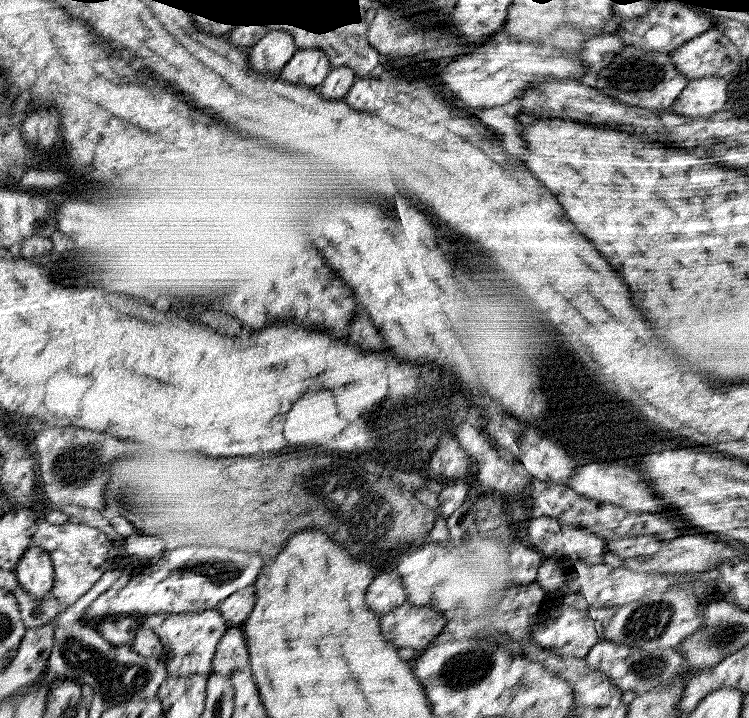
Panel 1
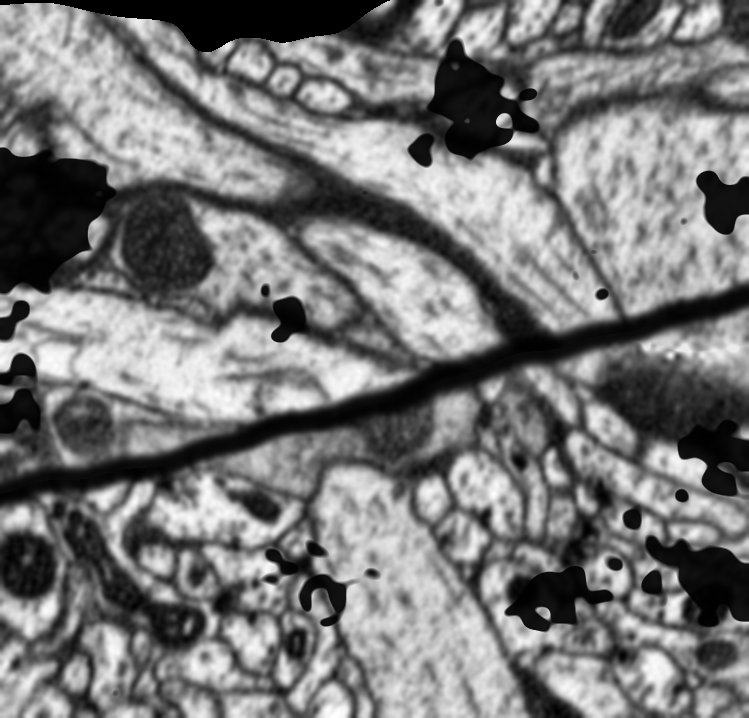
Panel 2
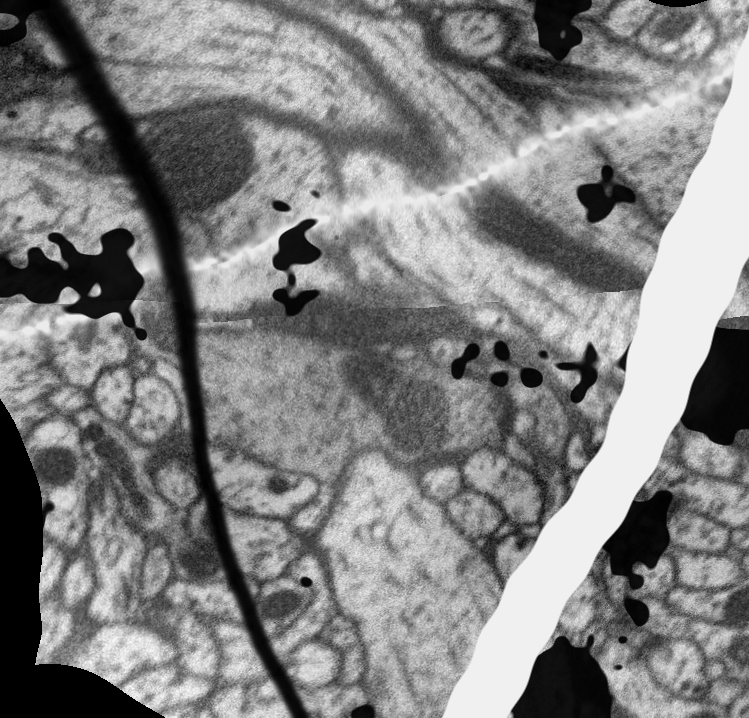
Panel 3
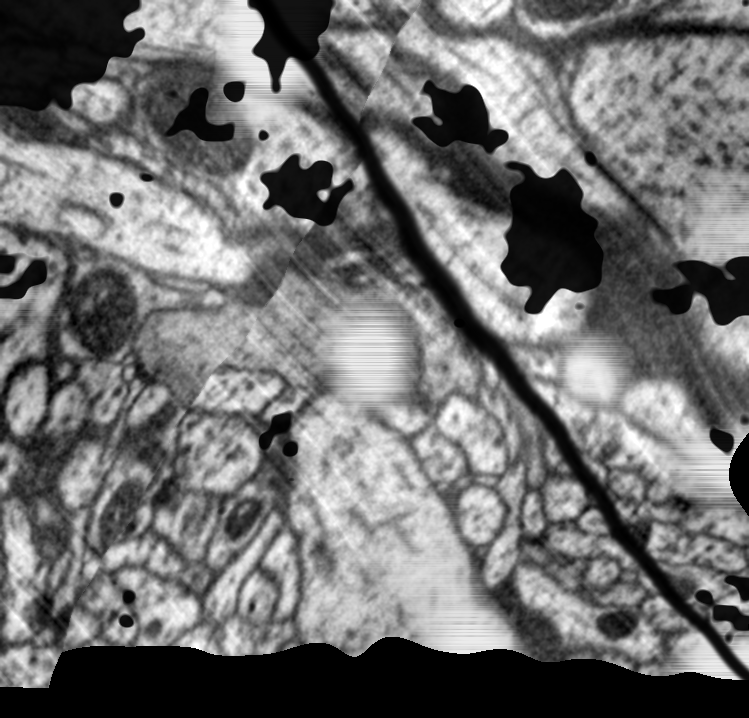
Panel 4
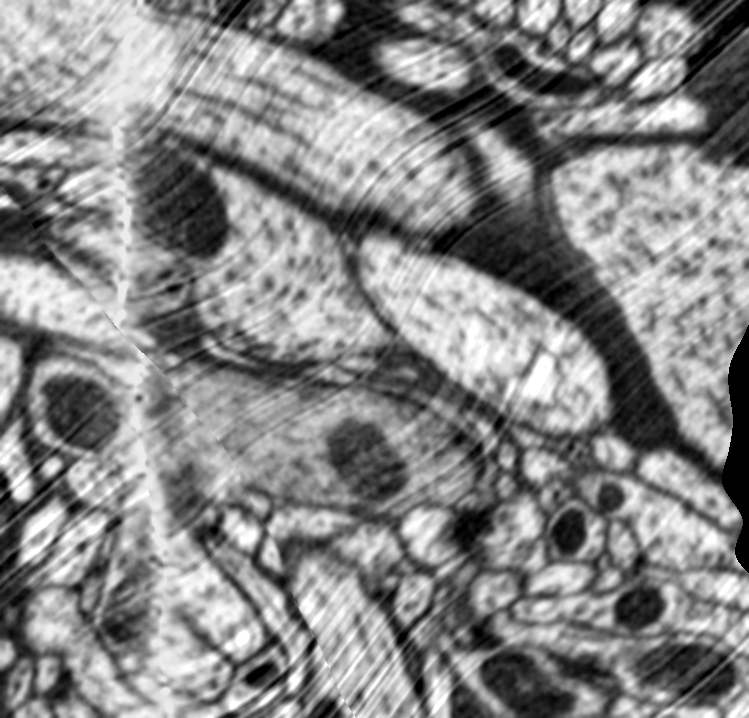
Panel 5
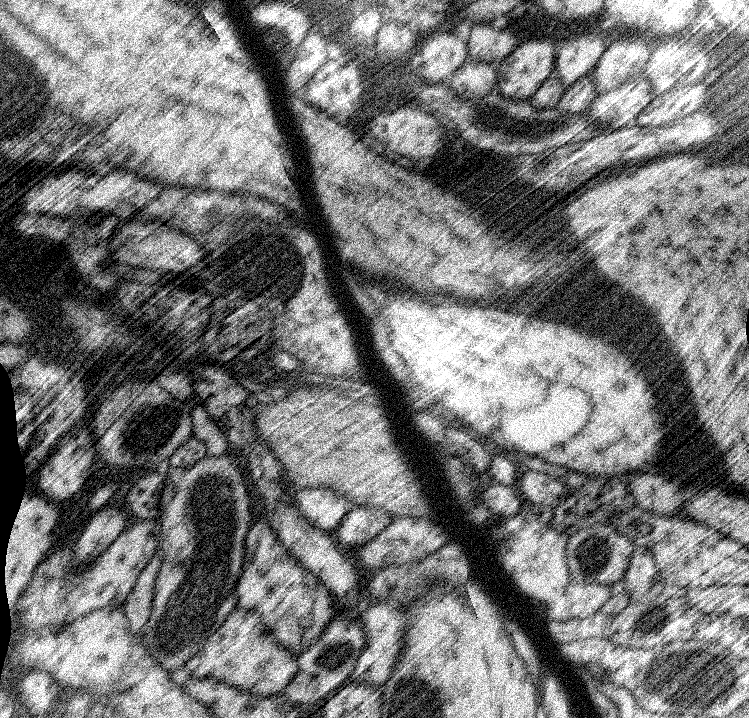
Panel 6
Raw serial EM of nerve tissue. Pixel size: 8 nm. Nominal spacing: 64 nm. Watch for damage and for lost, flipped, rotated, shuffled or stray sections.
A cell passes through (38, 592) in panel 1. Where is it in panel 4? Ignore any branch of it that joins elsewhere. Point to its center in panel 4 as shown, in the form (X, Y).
(24, 404)

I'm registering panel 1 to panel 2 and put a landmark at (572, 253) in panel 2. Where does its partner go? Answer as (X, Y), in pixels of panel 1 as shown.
(563, 226)

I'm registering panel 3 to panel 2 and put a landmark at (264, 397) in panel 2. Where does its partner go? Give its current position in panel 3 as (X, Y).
(263, 292)

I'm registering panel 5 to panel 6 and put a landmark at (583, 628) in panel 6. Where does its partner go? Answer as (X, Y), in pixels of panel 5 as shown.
(553, 610)

